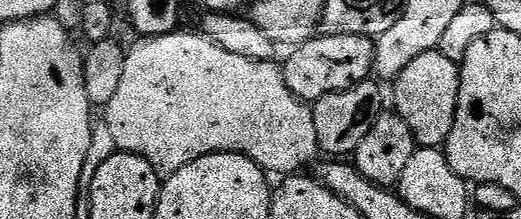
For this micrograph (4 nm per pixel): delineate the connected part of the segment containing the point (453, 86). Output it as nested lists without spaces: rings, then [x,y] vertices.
[[[439,50],[424,52],[424,56],[416,56],[398,78],[393,79],[393,109],[412,128],[415,143],[422,148],[445,147],[448,136],[452,132],[452,124],[456,120],[456,104],[460,92],[459,63],[448,60]]]

